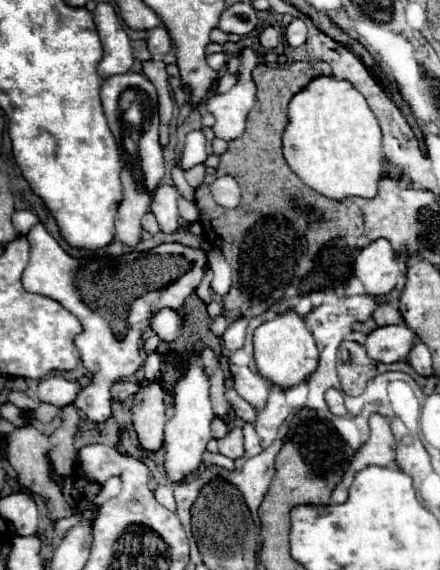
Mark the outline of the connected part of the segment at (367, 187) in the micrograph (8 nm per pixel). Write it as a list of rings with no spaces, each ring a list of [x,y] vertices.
[[[320,75],[312,79],[304,89],[300,89],[288,103],[288,125],[284,129],[284,159],[290,169],[314,191],[330,197],[374,197],[378,189],[378,179],[382,175],[382,133],[380,125],[370,111],[366,99],[360,91],[350,85],[350,81],[338,81],[332,75]]]

